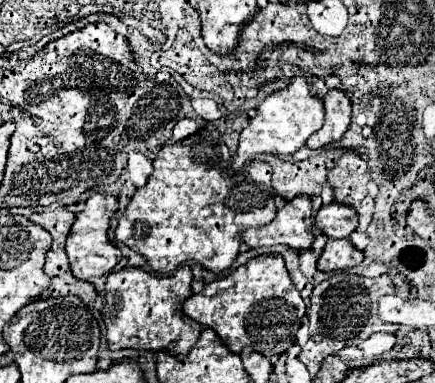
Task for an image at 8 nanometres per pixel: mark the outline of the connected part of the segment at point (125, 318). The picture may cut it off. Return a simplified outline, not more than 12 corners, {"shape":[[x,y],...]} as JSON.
{"shape":[[190,266],[122,268],[100,302],[110,350],[188,356]]}

